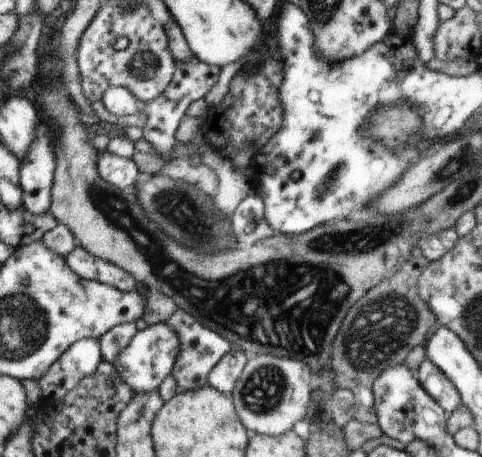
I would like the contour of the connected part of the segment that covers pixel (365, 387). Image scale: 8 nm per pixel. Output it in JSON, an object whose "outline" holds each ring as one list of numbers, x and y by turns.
{"outline":[[420,253,412,256,406,260,405,264,402,264,401,268,398,268,398,273,378,284,378,288,370,288,370,292,366,292,366,296,358,298,358,302,346,312,346,316,342,320,342,330,333,343,333,359,330,368,337,374,336,388,347,389,351,393,355,407,353,418,360,423,377,423,372,392,377,377,392,366,403,364,408,352,415,346,423,346,427,342,426,334,436,324,437,318,429,310,429,306,421,300,417,289,417,281,428,265,429,262]]}

